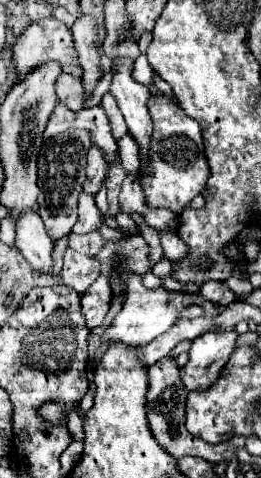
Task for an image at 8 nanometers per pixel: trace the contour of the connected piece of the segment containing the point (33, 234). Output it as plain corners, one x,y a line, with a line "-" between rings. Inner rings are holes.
27,213
17,219
17,249
29,261
33,271
51,275
55,241
49,237
37,213

